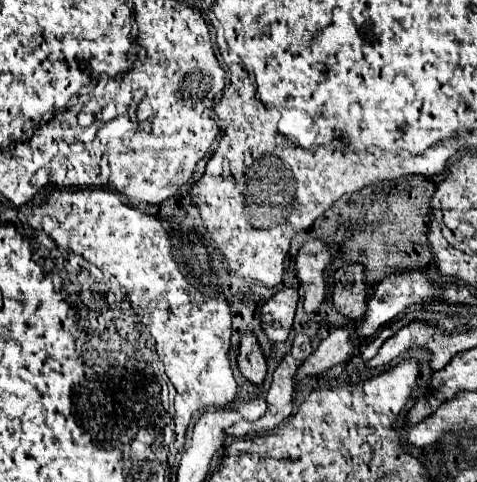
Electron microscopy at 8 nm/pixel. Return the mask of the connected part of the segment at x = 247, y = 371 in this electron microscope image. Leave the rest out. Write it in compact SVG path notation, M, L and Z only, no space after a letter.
M252 333L242 335L240 353L238 353L238 367L240 367L242 375L252 385L262 385L262 381L266 377L266 359L264 359L262 349Z

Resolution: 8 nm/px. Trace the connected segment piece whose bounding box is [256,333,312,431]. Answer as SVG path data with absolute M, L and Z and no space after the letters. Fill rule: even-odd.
M298 333L290 353L282 359L278 369L274 371L272 385L266 393L266 413L256 421L256 431L274 429L292 413L292 391L294 391L294 373L312 353L312 345L308 335Z

